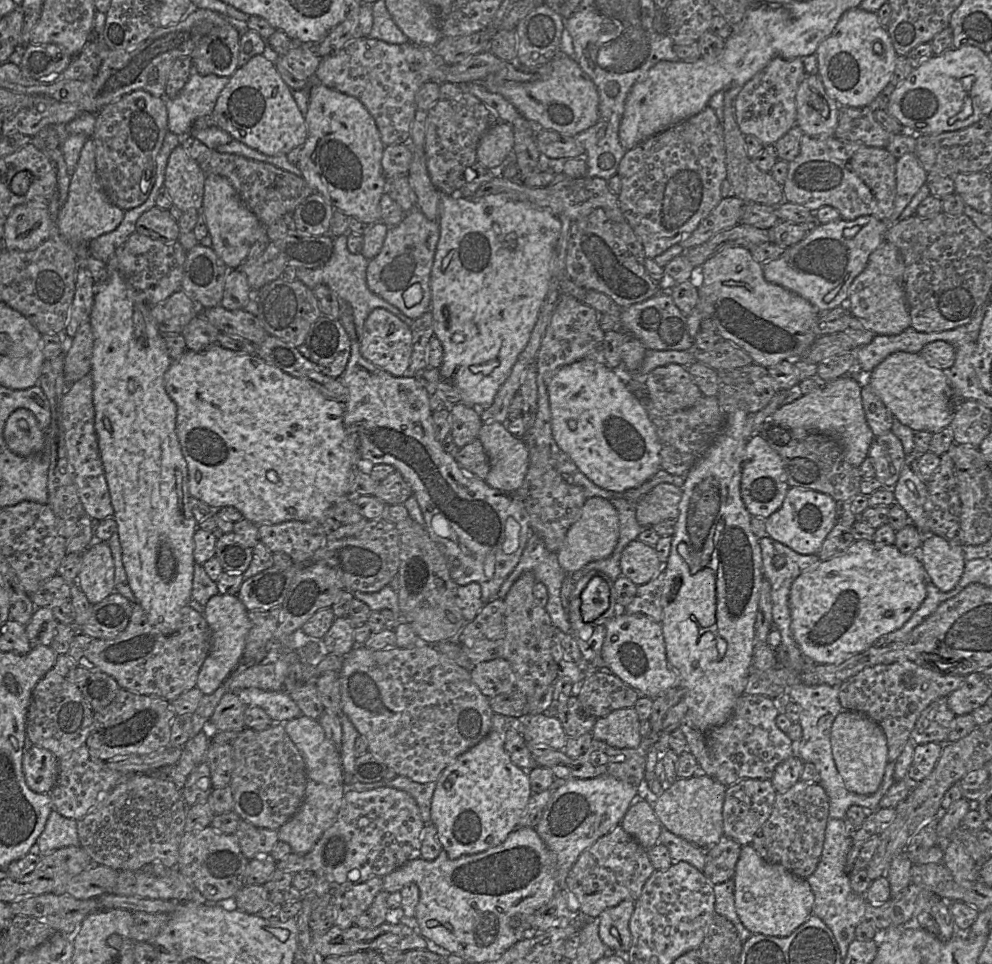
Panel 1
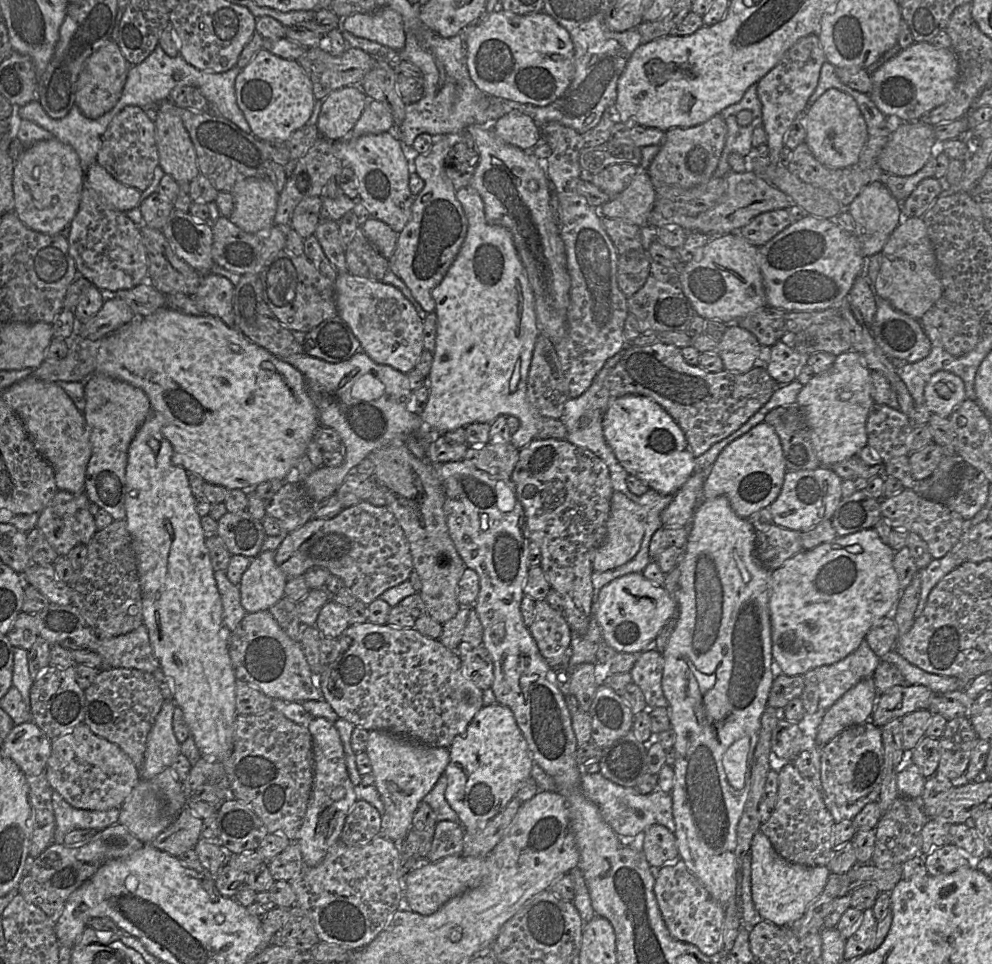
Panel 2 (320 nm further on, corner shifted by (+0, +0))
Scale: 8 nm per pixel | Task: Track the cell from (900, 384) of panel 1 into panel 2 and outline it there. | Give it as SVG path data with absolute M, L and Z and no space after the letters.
M947 371L934 373L924 388L924 404L931 413L944 418L966 399L963 380Z

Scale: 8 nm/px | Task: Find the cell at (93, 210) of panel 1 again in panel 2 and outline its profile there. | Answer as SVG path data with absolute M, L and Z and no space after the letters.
M97 161L87 170L85 186L95 190L111 208L120 212L139 207L141 192L117 181Z

